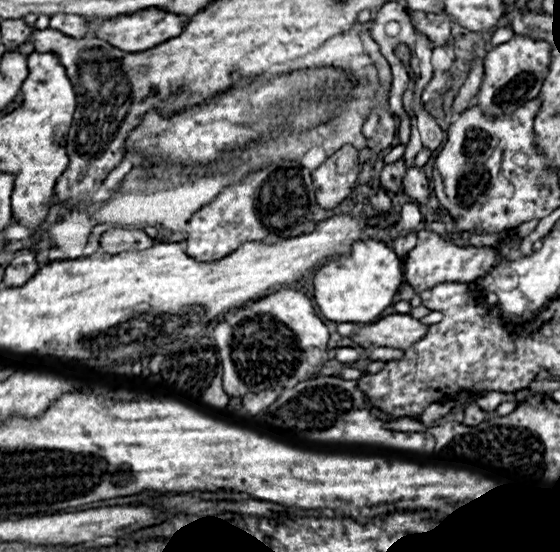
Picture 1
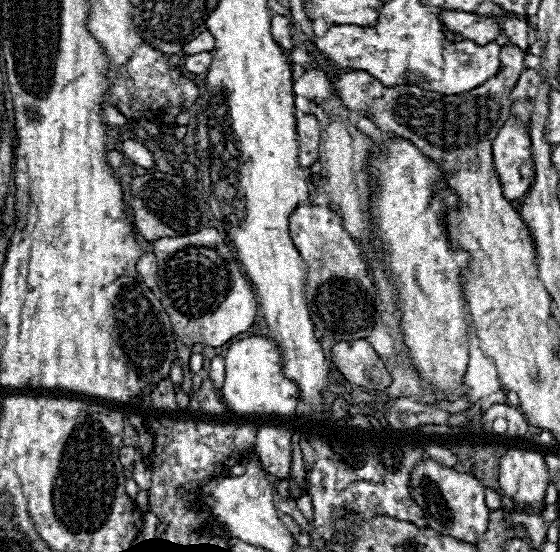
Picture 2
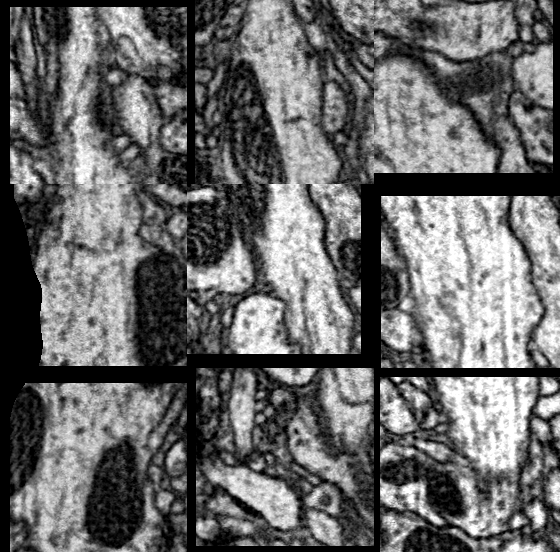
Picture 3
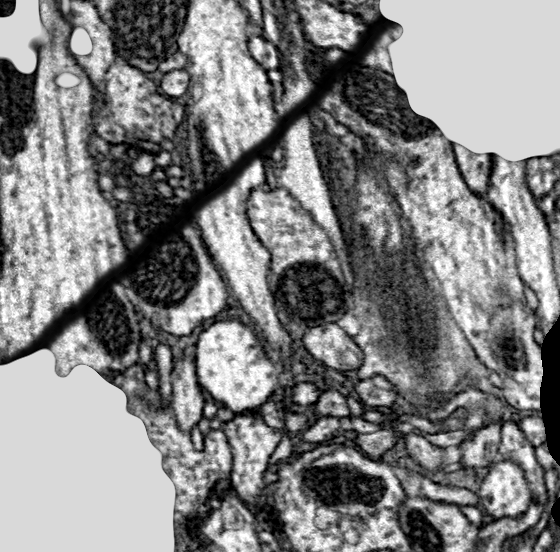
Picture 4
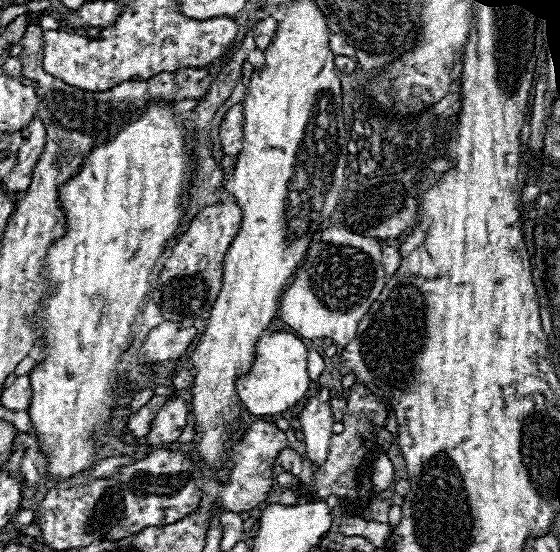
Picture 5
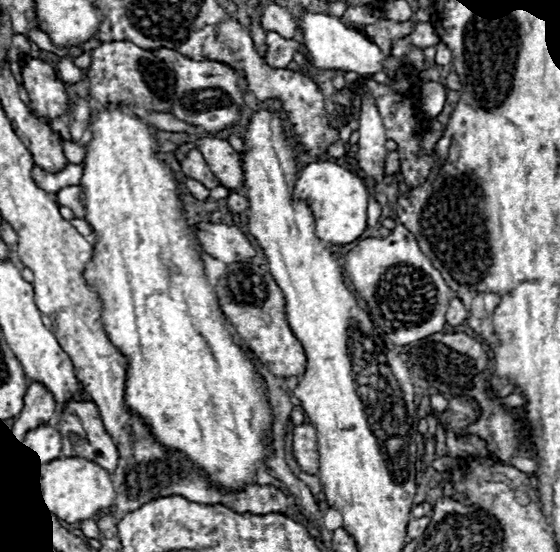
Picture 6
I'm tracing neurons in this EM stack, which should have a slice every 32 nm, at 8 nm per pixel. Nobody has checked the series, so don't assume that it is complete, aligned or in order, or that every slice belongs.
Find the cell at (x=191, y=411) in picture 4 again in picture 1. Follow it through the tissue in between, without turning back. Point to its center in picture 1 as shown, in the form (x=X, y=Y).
(x=403, y=329)

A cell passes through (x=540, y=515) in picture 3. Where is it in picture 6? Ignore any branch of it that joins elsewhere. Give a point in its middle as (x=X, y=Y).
(x=70, y=74)

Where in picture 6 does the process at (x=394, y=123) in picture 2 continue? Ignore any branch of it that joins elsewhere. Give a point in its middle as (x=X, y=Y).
(x=55, y=251)

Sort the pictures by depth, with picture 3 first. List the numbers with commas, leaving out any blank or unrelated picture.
3, 6, 5, 2, 1, 4

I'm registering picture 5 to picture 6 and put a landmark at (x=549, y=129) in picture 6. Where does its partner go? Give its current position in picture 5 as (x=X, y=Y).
(x=496, y=435)

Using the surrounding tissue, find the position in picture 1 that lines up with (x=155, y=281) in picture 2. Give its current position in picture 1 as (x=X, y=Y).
(x=267, y=395)

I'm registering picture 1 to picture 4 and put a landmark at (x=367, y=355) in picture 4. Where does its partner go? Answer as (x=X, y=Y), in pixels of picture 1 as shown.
(x=344, y=142)

